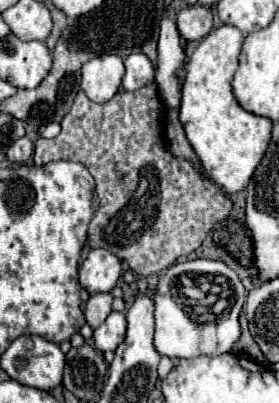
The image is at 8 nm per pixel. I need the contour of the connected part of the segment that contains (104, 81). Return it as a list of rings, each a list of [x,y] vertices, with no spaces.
[[[114,54],[92,58],[82,66],[82,90],[92,102],[106,104],[122,84],[122,78],[126,74],[124,60]]]

